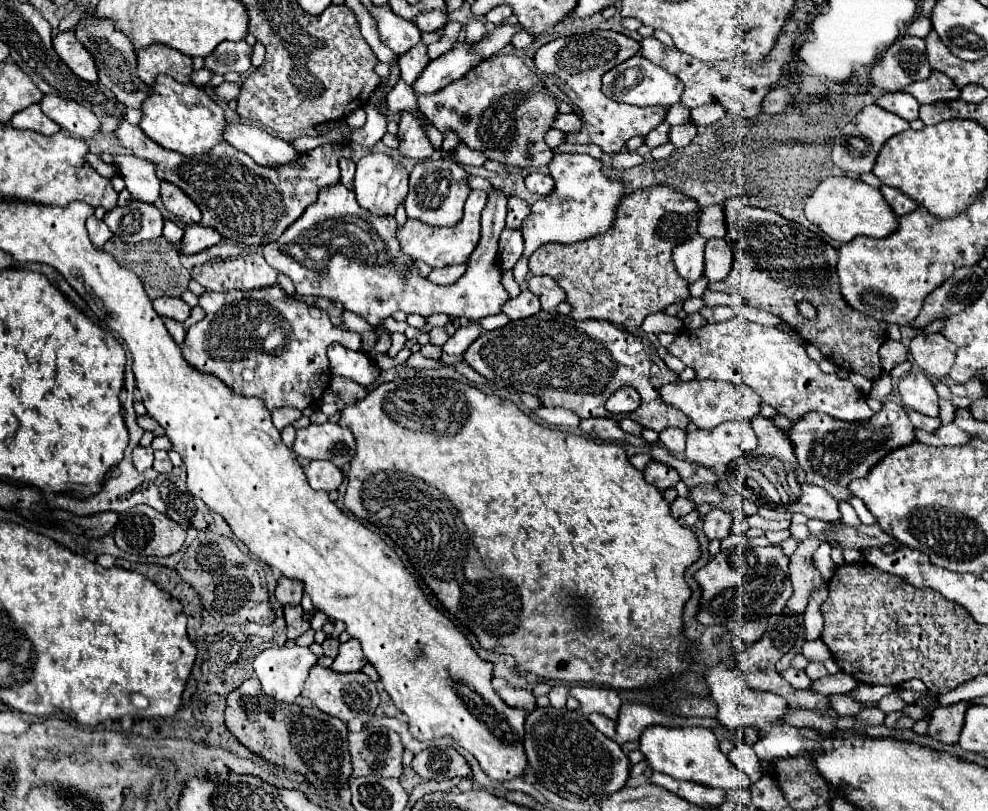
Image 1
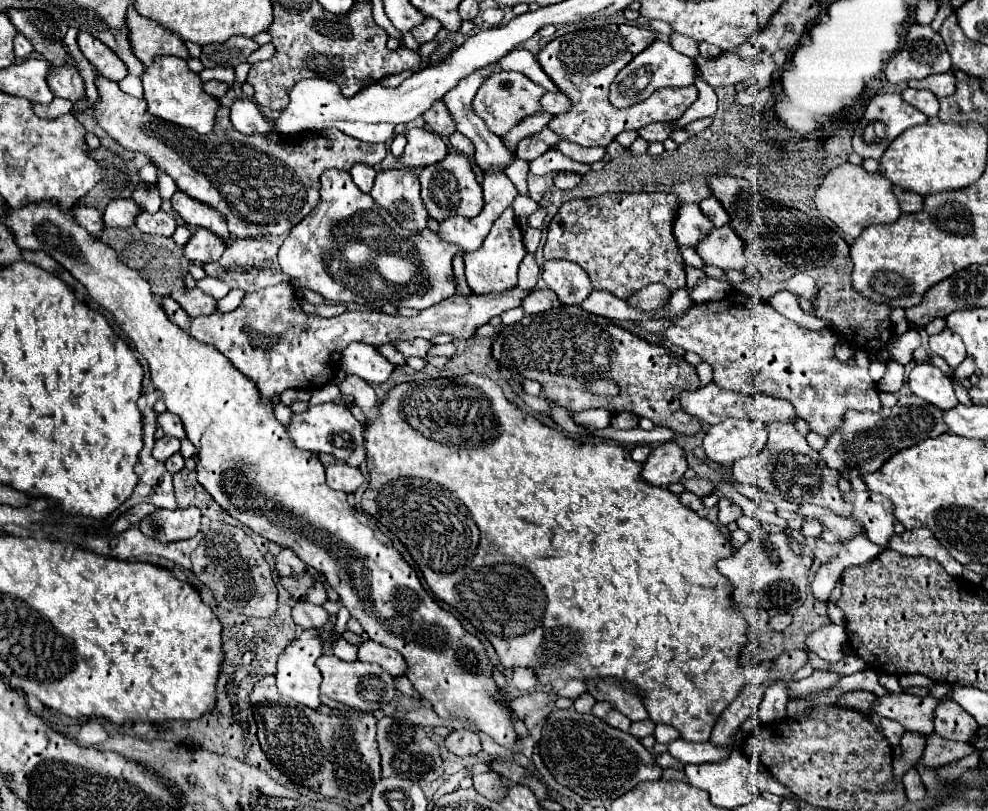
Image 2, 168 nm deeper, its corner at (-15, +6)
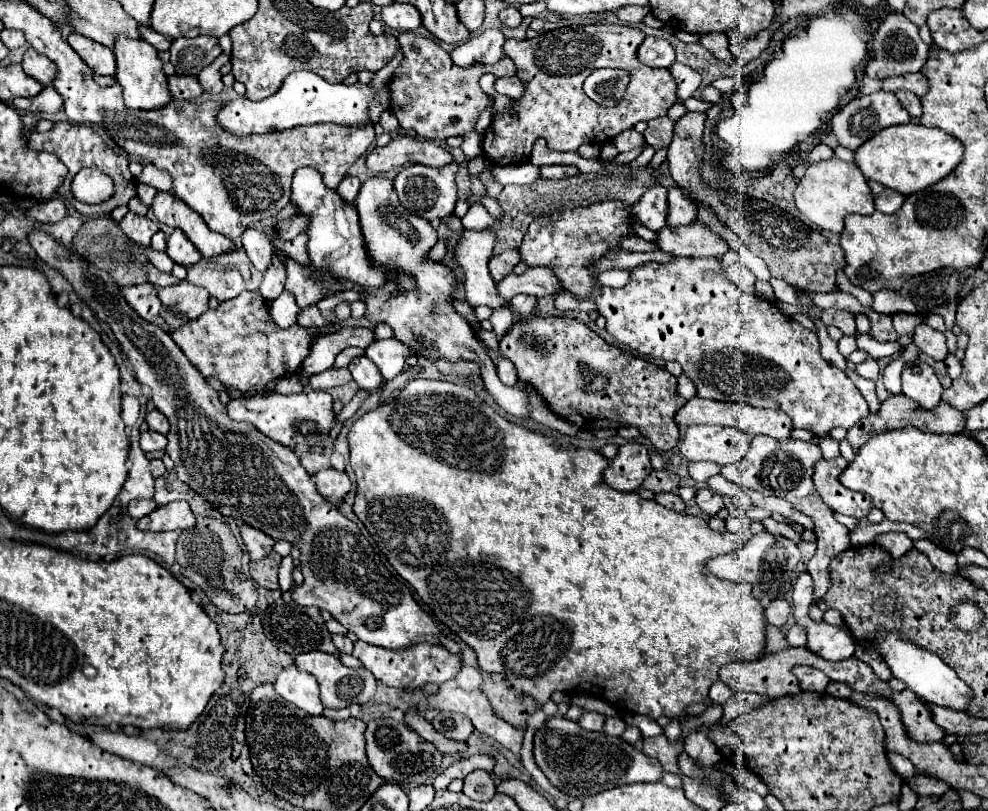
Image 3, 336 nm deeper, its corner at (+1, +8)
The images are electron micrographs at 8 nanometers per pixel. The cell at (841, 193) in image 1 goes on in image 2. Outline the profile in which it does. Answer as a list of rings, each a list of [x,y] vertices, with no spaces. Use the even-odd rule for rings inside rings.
[[[842,163],[824,177],[814,195],[814,203],[824,217],[832,219],[838,229],[842,229],[850,237],[858,237],[868,225],[886,225],[894,223],[900,217],[900,207],[892,193],[892,183],[884,175],[868,173],[864,167],[852,163]]]

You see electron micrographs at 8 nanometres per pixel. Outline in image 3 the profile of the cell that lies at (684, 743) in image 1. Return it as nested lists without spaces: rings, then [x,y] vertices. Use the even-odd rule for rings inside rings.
[[[678,719],[670,721],[670,723],[666,725],[666,729],[664,729],[664,735],[666,735],[666,739],[668,739],[670,743],[678,741],[678,739],[682,737],[682,725],[680,725],[680,721],[678,721]]]

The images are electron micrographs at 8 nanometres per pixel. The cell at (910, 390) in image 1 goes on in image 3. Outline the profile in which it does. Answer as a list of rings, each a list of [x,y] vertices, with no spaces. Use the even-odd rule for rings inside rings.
[[[920,359],[906,363],[902,371],[902,393],[926,409],[936,407],[942,399],[942,385],[932,367]]]

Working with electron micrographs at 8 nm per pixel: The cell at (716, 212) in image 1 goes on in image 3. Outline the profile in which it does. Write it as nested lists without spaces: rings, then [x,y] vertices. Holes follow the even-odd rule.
[[[680,187],[668,189],[668,227],[694,223],[698,217],[698,207],[684,197]]]

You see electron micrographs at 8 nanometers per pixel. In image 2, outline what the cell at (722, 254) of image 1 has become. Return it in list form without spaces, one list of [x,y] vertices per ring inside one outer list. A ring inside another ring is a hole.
[[[730,225],[714,227],[706,237],[698,241],[694,247],[706,265],[714,265],[720,269],[744,269],[744,243],[730,229]]]

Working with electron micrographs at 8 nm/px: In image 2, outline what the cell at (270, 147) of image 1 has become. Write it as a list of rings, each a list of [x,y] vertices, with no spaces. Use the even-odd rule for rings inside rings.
[[[236,97],[234,105],[230,107],[230,121],[240,133],[246,135],[272,133],[272,125],[268,125],[268,119],[258,111],[256,103],[246,97]]]

